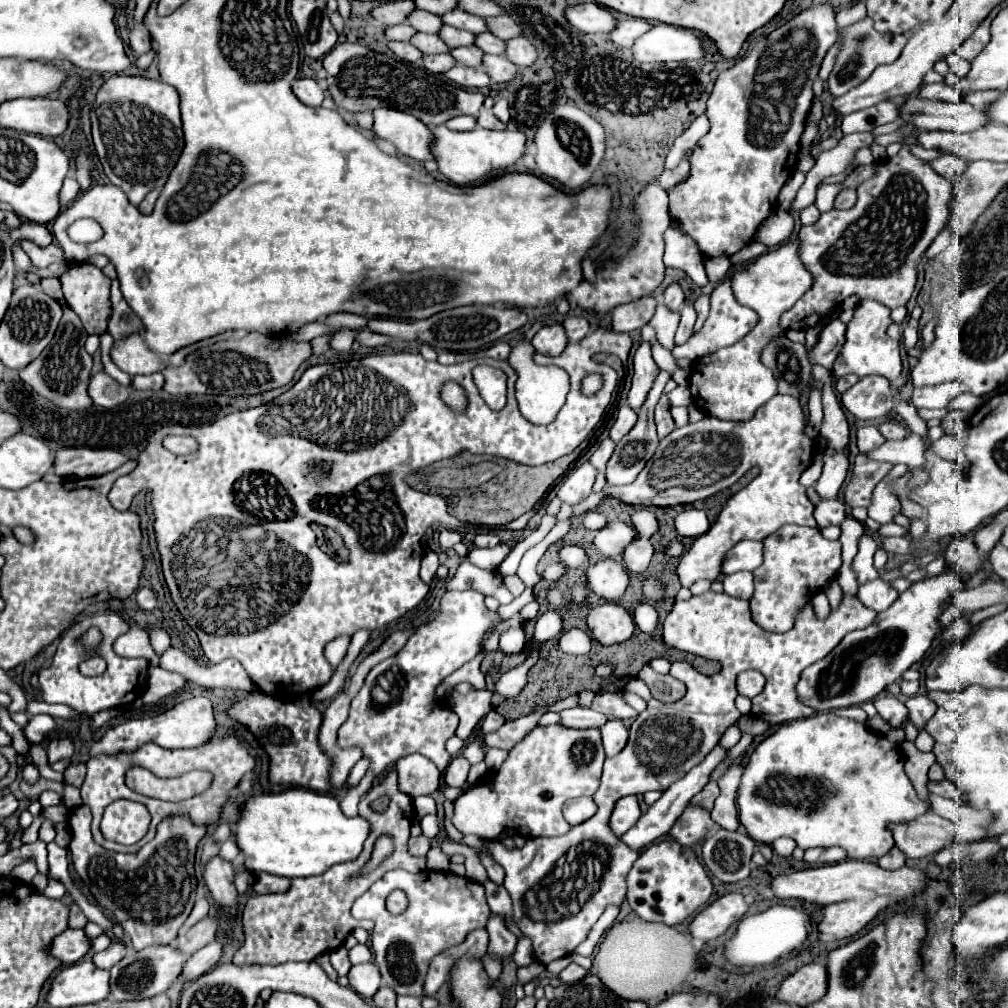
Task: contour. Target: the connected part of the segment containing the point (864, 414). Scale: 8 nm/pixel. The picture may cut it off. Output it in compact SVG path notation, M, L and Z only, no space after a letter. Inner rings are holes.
M865 376L841 396L843 406L859 420L877 420L891 412L891 382L883 376Z

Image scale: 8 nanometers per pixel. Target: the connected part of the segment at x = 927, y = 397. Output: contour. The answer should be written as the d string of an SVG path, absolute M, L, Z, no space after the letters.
M945 382L937 386L923 386L923 388L913 388L913 404L917 408L947 408L953 398L959 394L969 392L965 384L957 382Z

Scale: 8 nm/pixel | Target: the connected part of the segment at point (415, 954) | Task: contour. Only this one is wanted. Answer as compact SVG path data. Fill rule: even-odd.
M391 870L355 900L351 914L353 918L371 918L375 922L371 932L371 950L381 970L383 984L393 988L397 996L405 994L423 998L423 984L433 956L461 944L469 932L485 928L491 910L485 902L485 888L479 882L467 880L453 872L425 870L419 874L409 874L405 870ZM395 888L403 890L409 898L407 910L399 916L391 916L385 910L385 898Z

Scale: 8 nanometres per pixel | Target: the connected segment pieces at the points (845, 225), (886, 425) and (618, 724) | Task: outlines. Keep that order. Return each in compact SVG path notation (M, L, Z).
M903 144L899 154L875 162L875 176L865 180L857 188L857 204L851 210L831 210L821 214L821 218L811 224L803 226L799 232L799 258L805 266L805 270L813 276L813 288L805 292L799 302L787 310L781 316L781 326L785 330L807 330L817 326L829 312L839 308L839 304L851 296L857 294L861 298L871 298L879 304L885 304L887 308L905 306L915 290L917 282L917 270L915 262L921 258L921 254L929 248L929 244L935 240L935 236L945 228L951 212L951 200L953 200L953 182L945 178L945 196L939 204L939 186L941 176L929 168L929 162L917 158L911 154L911 146Z
M885 420L885 422L881 422L877 428L881 430L881 434L883 434L887 440L899 440L899 438L909 436L909 432L905 432L901 426L891 424L891 422L887 422L887 420Z
M609 720L607 724L601 726L601 736L603 736L603 746L605 746L607 758L613 758L625 748L629 732L621 720Z

